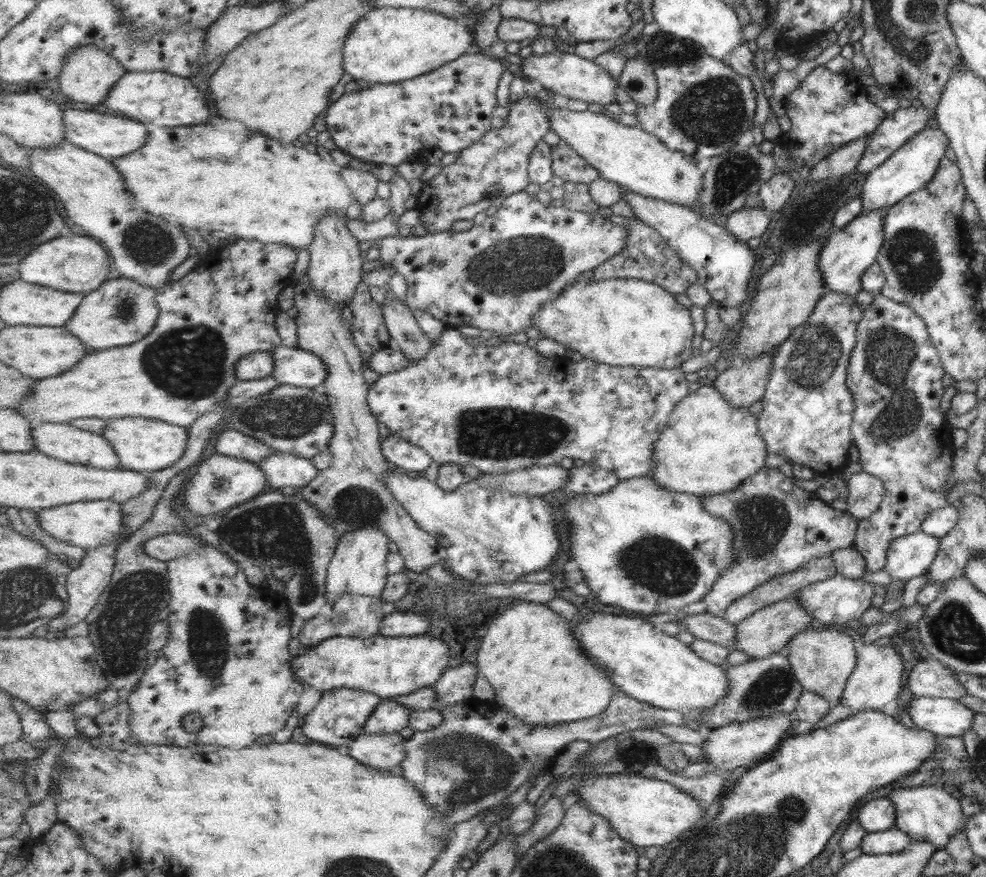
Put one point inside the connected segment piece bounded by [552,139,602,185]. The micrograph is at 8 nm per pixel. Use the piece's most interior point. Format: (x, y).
(568, 165)

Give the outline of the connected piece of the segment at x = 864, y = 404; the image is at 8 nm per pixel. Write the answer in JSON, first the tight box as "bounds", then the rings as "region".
{"bounds":[845,294,954,572],"region":[[[875,294],[872,302],[863,309],[863,316],[861,320],[857,322],[857,328],[855,328],[855,346],[853,346],[850,352],[849,362],[846,368],[845,384],[847,385],[847,391],[851,393],[851,400],[853,401],[853,414],[851,416],[851,424],[849,426],[849,433],[851,433],[851,443],[857,448],[859,453],[858,463],[861,465],[861,471],[871,473],[872,476],[879,478],[882,482],[884,489],[884,496],[881,499],[881,503],[876,512],[873,512],[865,521],[859,521],[856,524],[856,531],[852,545],[860,553],[860,556],[865,560],[865,572],[873,572],[883,568],[886,562],[886,551],[888,545],[898,536],[905,536],[920,531],[923,520],[937,508],[944,508],[946,505],[951,504],[951,500],[946,498],[948,494],[948,477],[951,472],[951,460],[953,460],[954,446],[951,444],[951,430],[950,426],[946,426],[945,415],[941,413],[939,407],[939,400],[941,400],[941,394],[943,394],[943,384],[941,383],[941,376],[943,376],[943,369],[940,365],[938,352],[935,347],[931,345],[927,329],[923,319],[907,307],[905,304],[896,303],[894,300],[889,300],[881,294]]]}

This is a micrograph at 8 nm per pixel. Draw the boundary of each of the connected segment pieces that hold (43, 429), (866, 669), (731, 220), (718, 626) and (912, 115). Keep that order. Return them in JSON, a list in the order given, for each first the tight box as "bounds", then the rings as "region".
[{"bounds":[34,423,122,470],"region":[[[42,423],[34,428],[34,439],[37,450],[59,460],[90,467],[103,467],[107,470],[122,467],[118,452],[115,451],[114,445],[111,444],[110,440],[107,440],[106,436],[77,428],[69,423]]]},{"bounds":[839,642,903,714],"region":[[[854,642],[855,668],[847,676],[845,688],[839,703],[849,707],[849,714],[871,709],[879,709],[891,702],[901,692],[901,674],[903,674],[903,662],[898,657],[897,651],[889,648],[884,642],[865,643]]]},{"bounds":[723,205,769,241],"region":[[[762,205],[751,208],[742,206],[728,214],[723,227],[737,239],[746,241],[748,238],[760,237],[769,226],[769,218]]]},{"bounds":[678,613,735,651],"region":[[[707,613],[686,616],[684,619],[679,618],[678,621],[680,620],[686,626],[686,631],[693,634],[695,638],[719,644],[733,651],[735,625]]]},{"bounds":[853,105,935,174],"region":[[[909,105],[906,108],[898,106],[893,112],[885,114],[879,126],[870,135],[867,148],[853,171],[867,174],[879,166],[908,139],[924,130],[925,124],[935,116],[933,110],[934,108],[927,109],[923,105],[915,108]]]}]

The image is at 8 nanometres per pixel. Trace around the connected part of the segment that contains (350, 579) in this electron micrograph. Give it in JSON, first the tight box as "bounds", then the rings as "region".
{"bounds":[327,528,390,605],"region":[[[359,528],[355,532],[347,532],[337,542],[336,552],[329,565],[327,575],[327,600],[333,605],[341,596],[355,594],[369,597],[381,597],[384,593],[389,571],[386,565],[390,556],[389,536],[382,529]]]}

